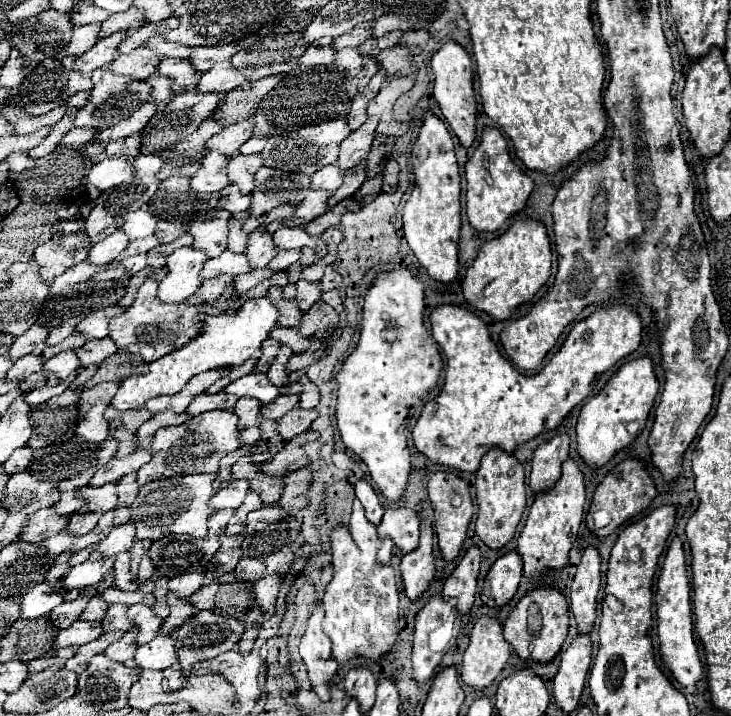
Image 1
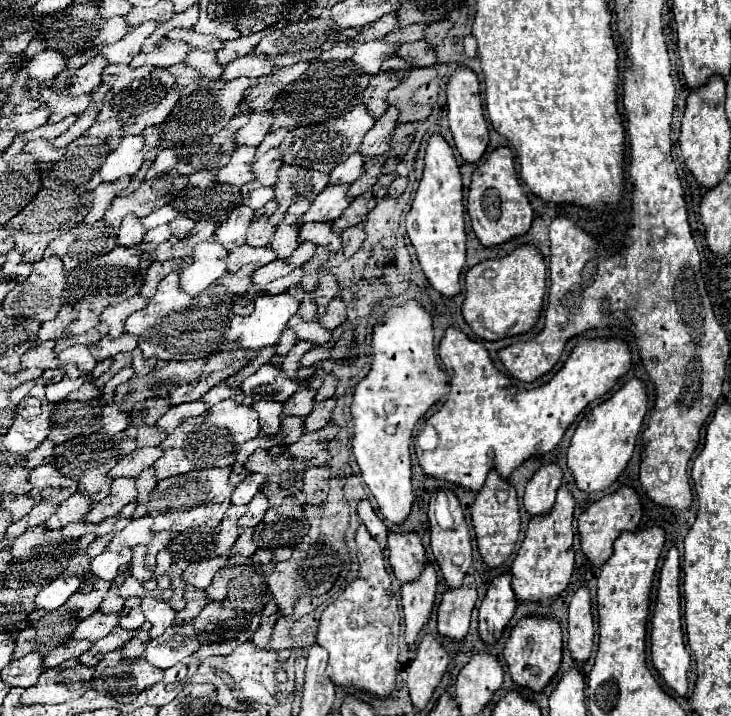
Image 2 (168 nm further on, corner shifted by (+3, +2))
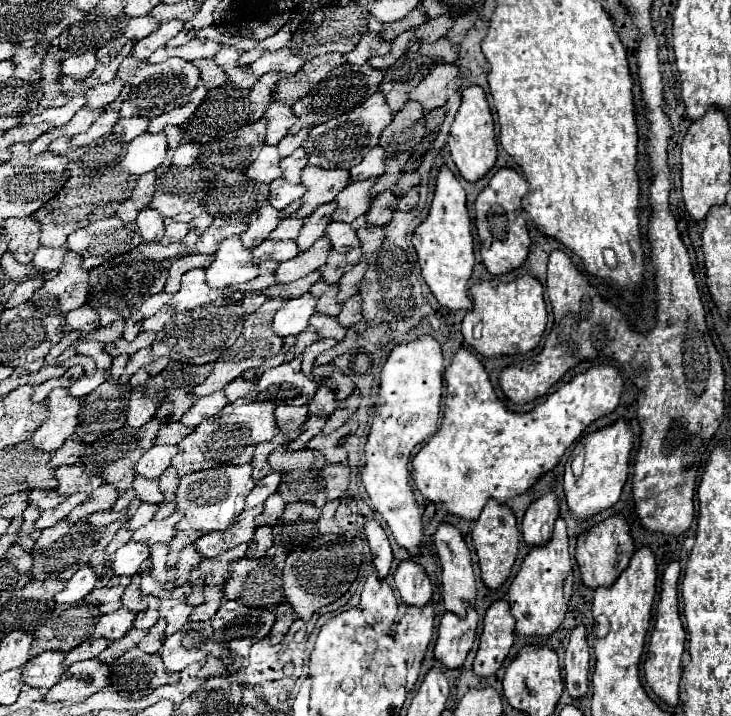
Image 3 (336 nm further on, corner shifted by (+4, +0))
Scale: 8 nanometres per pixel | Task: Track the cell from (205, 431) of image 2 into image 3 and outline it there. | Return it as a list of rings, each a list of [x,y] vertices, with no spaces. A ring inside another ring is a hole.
[[[237,399],[229,403],[219,415],[215,415],[215,419],[195,427],[195,431],[177,445],[179,453],[173,459],[173,467],[183,477],[187,473],[205,471],[217,465],[245,465],[253,459],[255,447],[263,441],[271,441],[275,433],[275,405],[271,401]]]

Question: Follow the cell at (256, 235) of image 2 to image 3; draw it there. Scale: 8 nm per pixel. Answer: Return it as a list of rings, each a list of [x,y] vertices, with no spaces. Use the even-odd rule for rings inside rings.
[[[291,211],[289,215],[285,215],[281,221],[279,221],[279,225],[277,225],[277,229],[271,233],[271,237],[269,239],[295,239],[297,235],[299,235],[299,231],[301,231],[301,227],[305,225],[305,219],[303,217],[297,217],[297,213],[295,211]]]

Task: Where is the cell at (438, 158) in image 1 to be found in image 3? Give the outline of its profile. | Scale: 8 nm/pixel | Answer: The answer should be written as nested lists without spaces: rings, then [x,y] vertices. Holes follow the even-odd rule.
[[[443,167],[437,175],[437,189],[429,209],[427,219],[415,229],[413,245],[419,257],[421,273],[435,299],[453,311],[471,311],[473,303],[467,295],[467,281],[471,279],[475,267],[473,235],[471,235],[471,215],[465,205],[465,191],[455,179],[455,175]]]

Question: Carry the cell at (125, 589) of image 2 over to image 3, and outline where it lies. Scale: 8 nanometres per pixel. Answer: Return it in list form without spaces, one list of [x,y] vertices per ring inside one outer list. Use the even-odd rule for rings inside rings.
[[[145,575],[145,577],[141,579],[141,589],[143,589],[143,595],[155,595],[155,597],[159,597],[159,599],[165,599],[165,597],[167,597],[165,587],[163,587],[159,581],[155,581],[153,577],[149,577],[149,575]]]

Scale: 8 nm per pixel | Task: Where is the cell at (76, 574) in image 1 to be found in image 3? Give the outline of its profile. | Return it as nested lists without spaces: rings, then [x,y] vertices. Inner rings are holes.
[[[129,541],[125,547],[117,549],[111,567],[117,575],[135,575],[141,569],[141,563],[151,557],[151,545]]]

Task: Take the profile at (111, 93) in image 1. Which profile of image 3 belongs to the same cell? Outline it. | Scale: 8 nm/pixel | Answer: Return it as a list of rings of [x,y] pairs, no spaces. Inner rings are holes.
[[[127,57],[117,73],[127,73],[127,83],[129,83],[129,95],[121,105],[121,117],[133,117],[141,115],[147,119],[157,119],[159,115],[167,115],[167,111],[173,111],[177,105],[185,103],[189,93],[199,87],[199,69],[183,59],[167,59],[161,65],[151,65],[151,63],[139,63],[135,57]]]

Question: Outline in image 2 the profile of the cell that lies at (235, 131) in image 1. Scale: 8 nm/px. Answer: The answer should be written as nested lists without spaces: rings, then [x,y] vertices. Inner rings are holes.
[[[268,111],[252,113],[248,123],[234,133],[234,145],[258,145],[272,125],[272,117]]]

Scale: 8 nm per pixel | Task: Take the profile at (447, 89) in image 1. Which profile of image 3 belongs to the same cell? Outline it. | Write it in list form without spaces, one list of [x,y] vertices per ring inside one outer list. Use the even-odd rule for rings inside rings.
[[[477,85],[463,89],[463,103],[461,103],[461,109],[459,109],[455,121],[453,121],[451,137],[449,137],[451,155],[453,155],[453,161],[455,161],[463,179],[477,183],[497,163],[497,143],[495,143],[495,131],[493,129],[495,127],[493,127],[491,109],[489,109],[489,103],[487,103],[483,89]]]

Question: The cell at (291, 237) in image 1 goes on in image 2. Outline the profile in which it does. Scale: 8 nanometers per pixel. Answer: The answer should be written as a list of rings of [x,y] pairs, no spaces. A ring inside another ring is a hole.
[[[304,223],[298,229],[298,237],[300,241],[310,241],[314,245],[324,245],[324,247],[332,245],[332,253],[336,253],[342,247],[340,233],[332,231],[330,225],[326,223]]]

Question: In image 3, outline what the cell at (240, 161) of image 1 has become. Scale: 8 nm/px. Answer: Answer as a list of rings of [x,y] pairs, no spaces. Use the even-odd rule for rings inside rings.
[[[299,147],[299,149],[293,151],[293,155],[285,157],[285,159],[281,161],[281,167],[283,167],[283,171],[285,171],[283,179],[287,179],[289,183],[299,183],[301,171],[309,165],[309,163],[307,163],[307,155],[309,155],[309,151],[303,149],[303,147]]]

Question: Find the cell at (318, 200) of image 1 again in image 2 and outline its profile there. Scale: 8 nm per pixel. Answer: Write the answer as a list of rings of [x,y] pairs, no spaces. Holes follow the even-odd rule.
[[[328,185],[322,193],[318,193],[308,209],[308,213],[302,215],[302,221],[334,221],[342,215],[342,211],[348,207],[352,197],[346,195],[350,185]]]

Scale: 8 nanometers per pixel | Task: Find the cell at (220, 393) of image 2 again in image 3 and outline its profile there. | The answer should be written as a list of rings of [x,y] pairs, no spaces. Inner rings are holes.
[[[237,377],[231,385],[225,387],[225,395],[229,401],[235,401],[239,397],[255,397],[257,395],[257,385],[247,381],[245,377]]]

